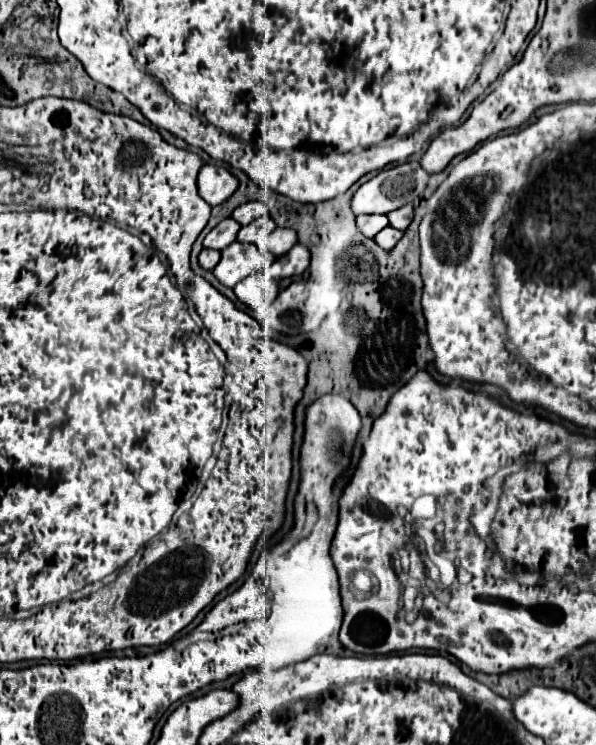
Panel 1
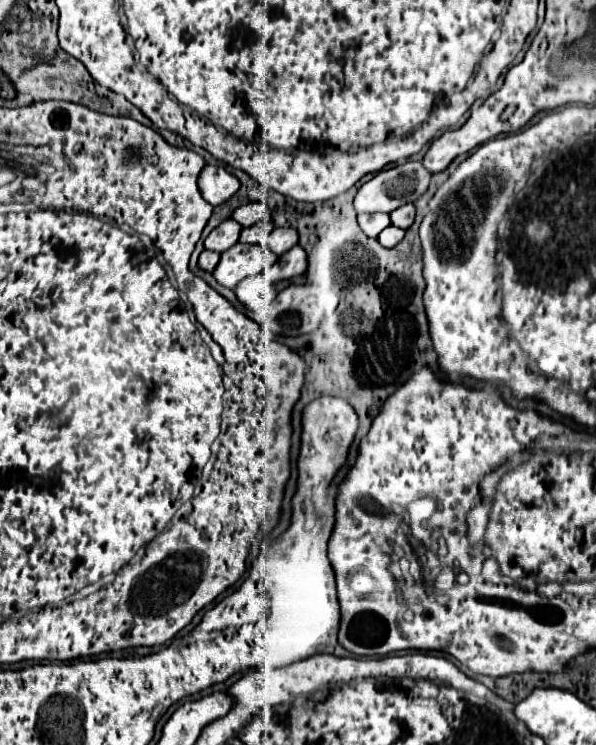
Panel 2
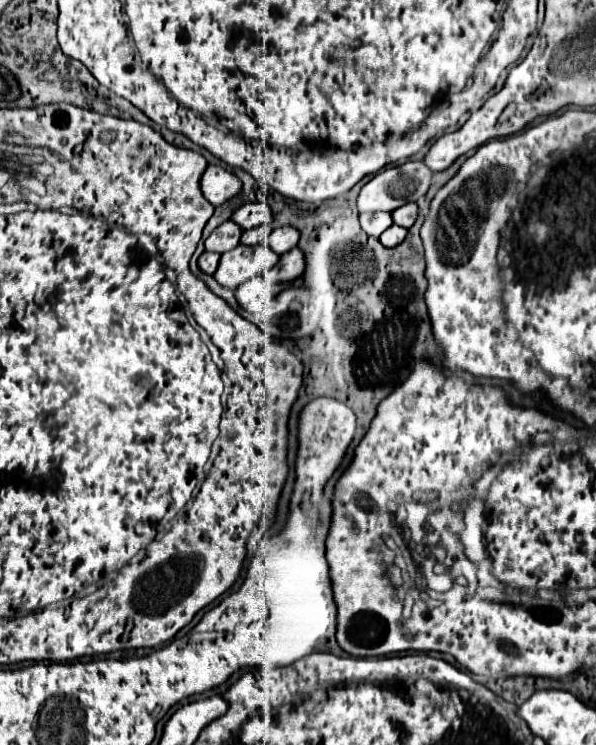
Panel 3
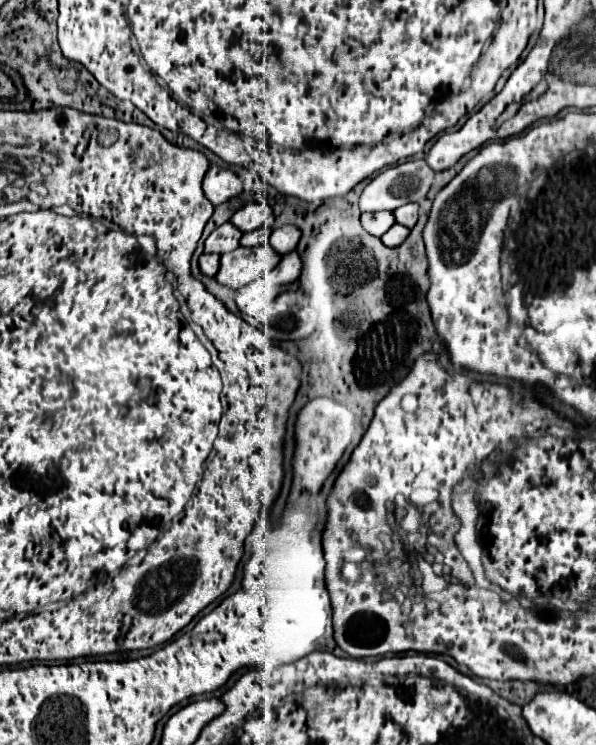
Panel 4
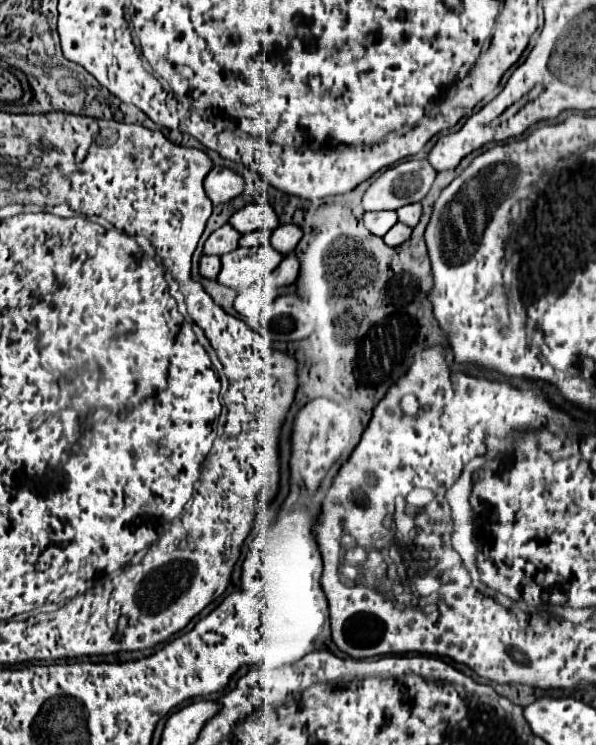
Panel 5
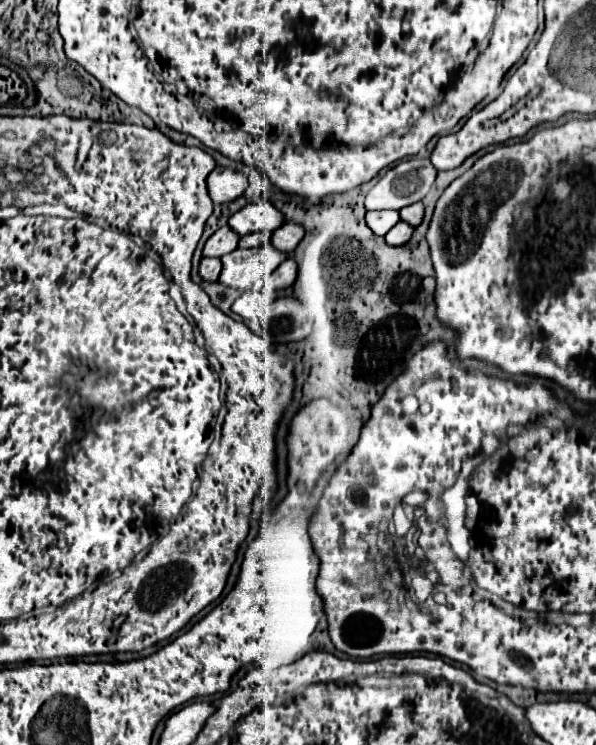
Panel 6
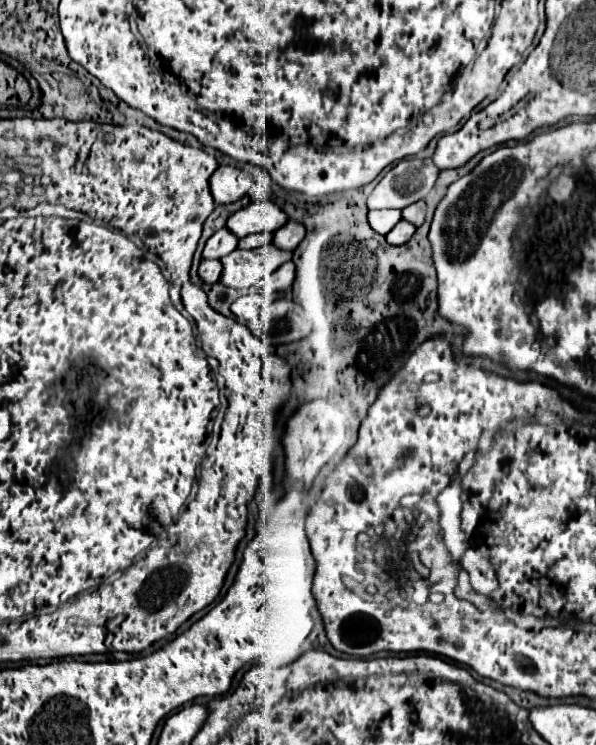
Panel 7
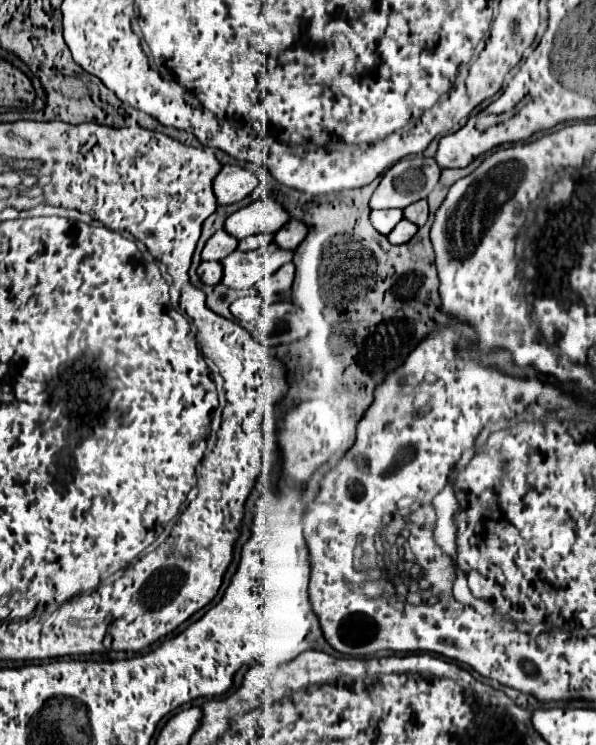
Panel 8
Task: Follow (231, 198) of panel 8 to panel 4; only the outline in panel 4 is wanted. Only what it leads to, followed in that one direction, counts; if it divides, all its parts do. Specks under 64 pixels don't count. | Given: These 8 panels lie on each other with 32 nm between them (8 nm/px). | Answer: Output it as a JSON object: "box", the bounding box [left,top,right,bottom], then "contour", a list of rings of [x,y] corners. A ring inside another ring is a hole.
{"box":[204,166,242,206],"contour":[[[212,166],[204,176],[204,194],[214,206],[228,202],[240,192],[242,192],[242,180],[232,170]]]}

